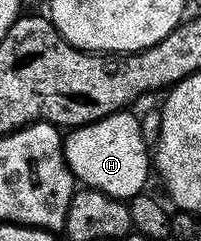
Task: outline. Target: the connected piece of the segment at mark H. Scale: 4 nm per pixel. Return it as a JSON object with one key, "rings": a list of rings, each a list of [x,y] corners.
{"rings":[[[120,111],[90,125],[72,128],[63,138],[63,154],[80,186],[120,199],[133,198],[148,188],[149,141],[147,145],[143,129],[131,111]]]}

